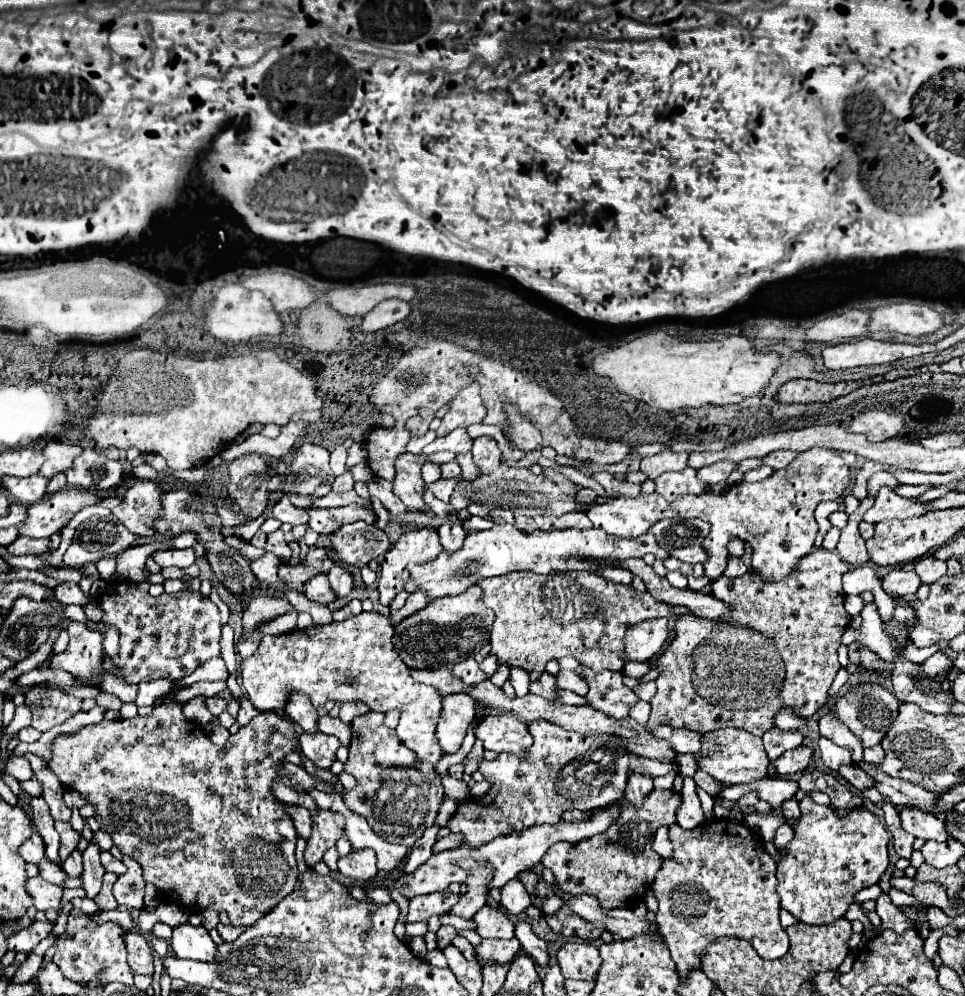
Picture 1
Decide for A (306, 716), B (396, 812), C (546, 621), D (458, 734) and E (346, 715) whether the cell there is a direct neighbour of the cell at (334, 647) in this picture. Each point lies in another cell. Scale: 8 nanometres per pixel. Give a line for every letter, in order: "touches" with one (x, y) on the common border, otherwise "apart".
A: touches (305, 694)
B: touches (412, 750)
C: apart
D: touches (436, 726)
E: touches (360, 701)

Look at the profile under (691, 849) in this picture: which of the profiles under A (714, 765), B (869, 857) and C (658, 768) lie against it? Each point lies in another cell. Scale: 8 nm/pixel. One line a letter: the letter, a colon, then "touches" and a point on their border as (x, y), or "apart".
A: apart
B: touches (777, 884)
C: apart

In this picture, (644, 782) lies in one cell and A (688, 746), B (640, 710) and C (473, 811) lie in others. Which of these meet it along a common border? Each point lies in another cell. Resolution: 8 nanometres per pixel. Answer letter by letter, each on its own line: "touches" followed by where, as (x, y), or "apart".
A: apart
B: apart
C: touches (627, 783)

